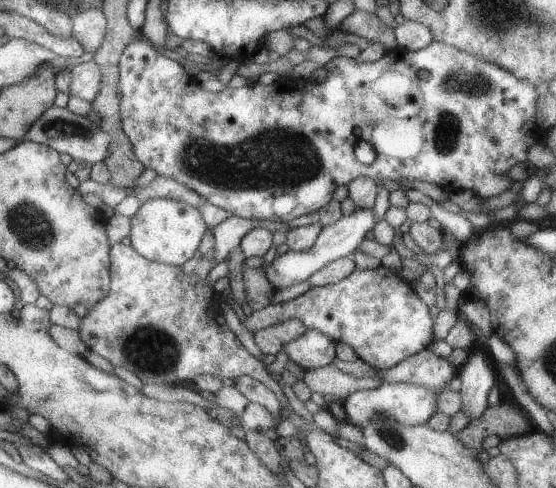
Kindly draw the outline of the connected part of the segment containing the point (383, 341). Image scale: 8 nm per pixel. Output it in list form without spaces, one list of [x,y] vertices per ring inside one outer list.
[[[381,264],[372,270],[356,268],[343,280],[311,287],[295,299],[278,304],[272,302],[251,316],[242,317],[242,324],[254,332],[299,319],[307,329],[317,329],[336,344],[347,344],[363,362],[382,371],[399,366],[402,360],[427,349],[435,340],[434,319],[429,315],[429,308],[412,283]]]

